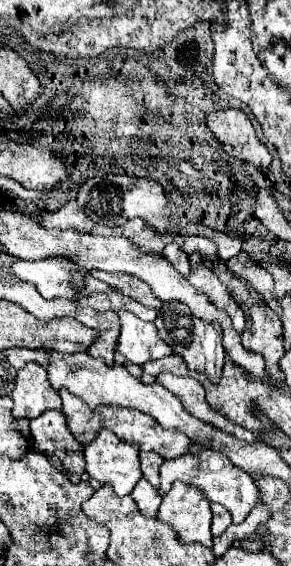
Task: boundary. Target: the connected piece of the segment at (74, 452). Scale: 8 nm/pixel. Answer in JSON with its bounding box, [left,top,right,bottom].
[31,410,83,464]

